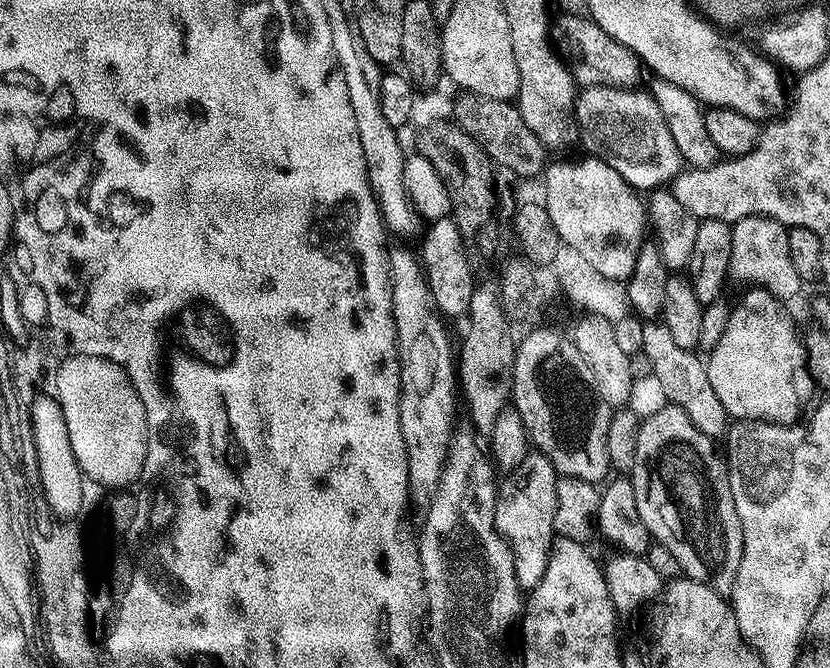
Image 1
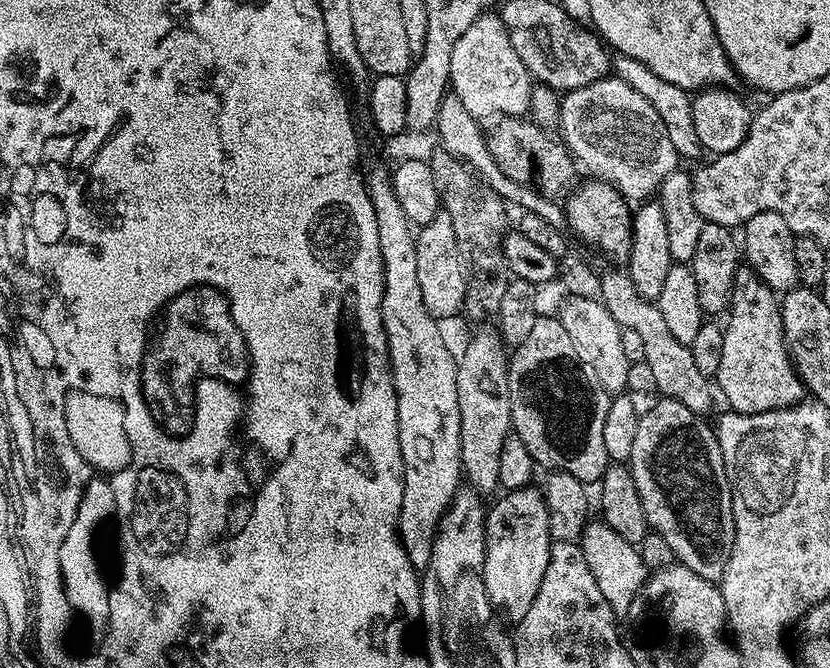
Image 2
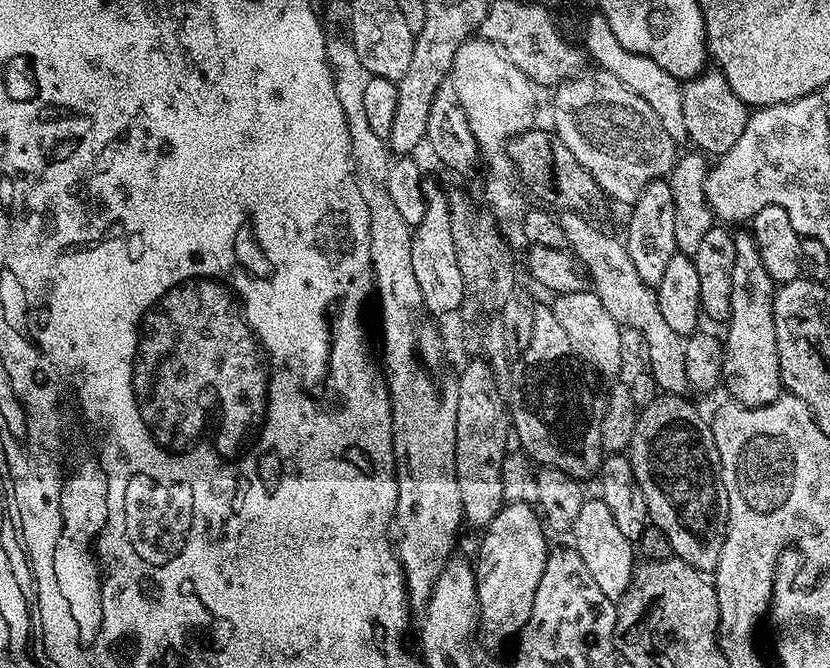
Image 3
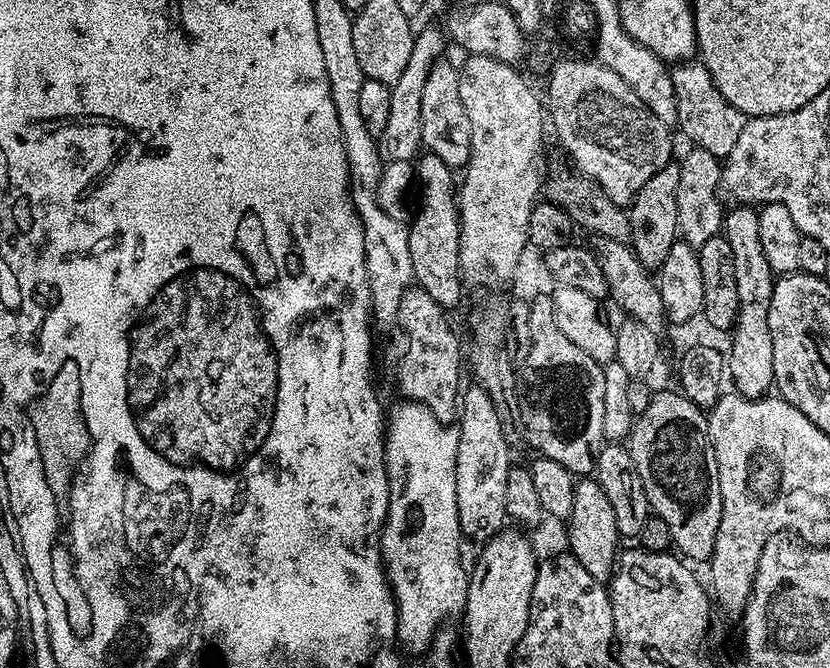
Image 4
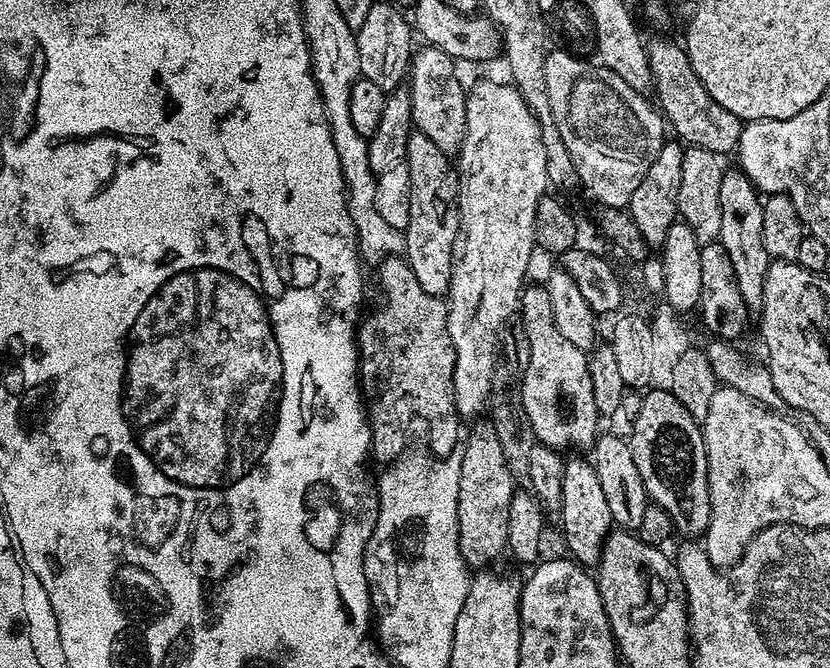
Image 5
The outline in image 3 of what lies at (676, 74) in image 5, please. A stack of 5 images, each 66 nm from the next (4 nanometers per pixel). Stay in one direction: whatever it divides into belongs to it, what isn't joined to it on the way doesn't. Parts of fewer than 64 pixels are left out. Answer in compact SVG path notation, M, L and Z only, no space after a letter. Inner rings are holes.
M719 70L701 72L687 81L683 90L682 115L686 118L688 140L696 143L693 145L709 157L719 158L726 150L730 150L730 146L734 146L734 142L738 142L738 138L742 138L742 130L746 130L750 115L748 105L730 90L730 84Z

